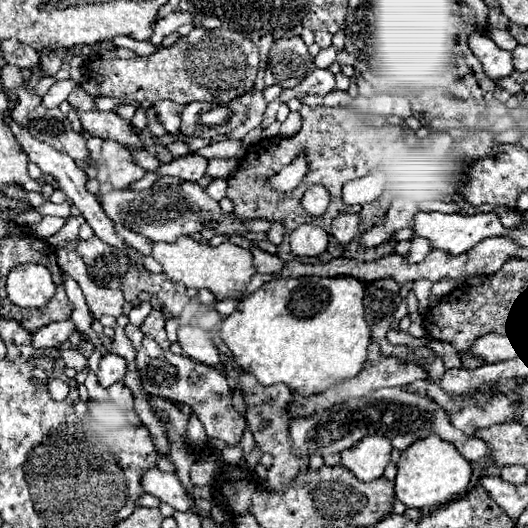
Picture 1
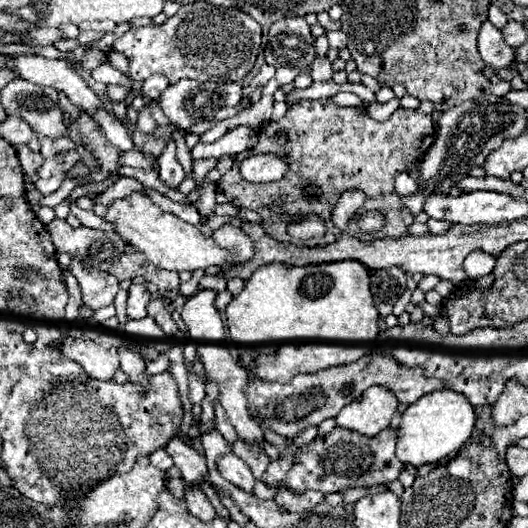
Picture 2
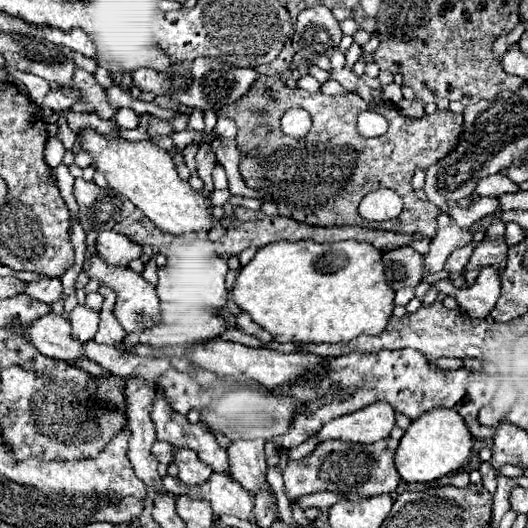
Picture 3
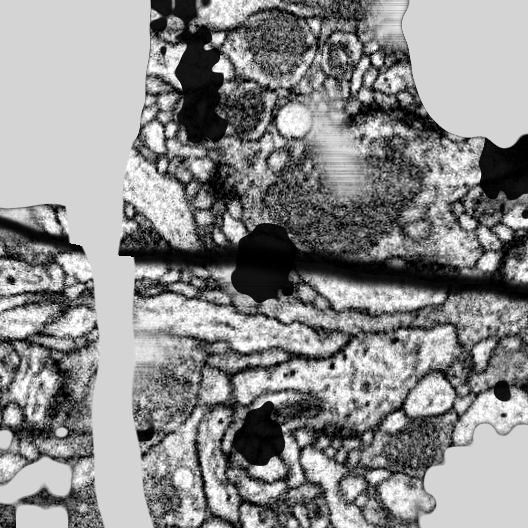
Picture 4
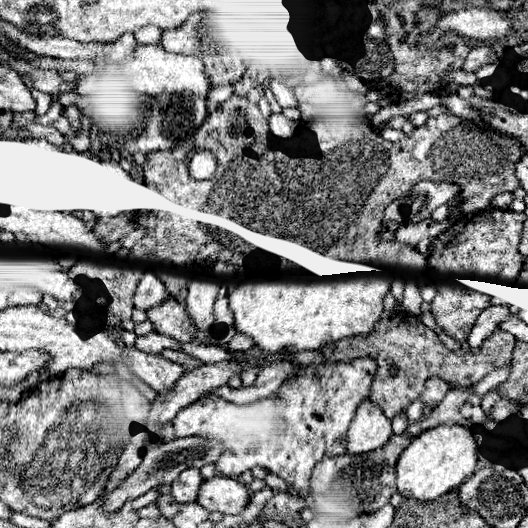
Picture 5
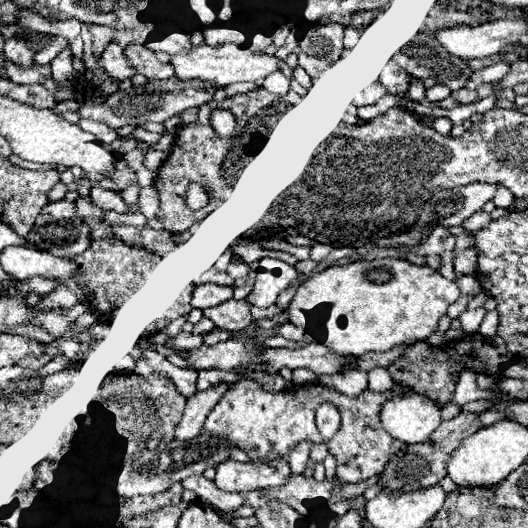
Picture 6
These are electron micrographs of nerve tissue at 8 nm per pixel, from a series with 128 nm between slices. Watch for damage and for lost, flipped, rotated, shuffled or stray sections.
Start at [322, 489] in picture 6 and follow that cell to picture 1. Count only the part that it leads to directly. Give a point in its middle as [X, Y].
[167, 487]

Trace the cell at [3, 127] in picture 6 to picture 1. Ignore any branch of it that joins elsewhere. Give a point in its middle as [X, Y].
[225, 269]

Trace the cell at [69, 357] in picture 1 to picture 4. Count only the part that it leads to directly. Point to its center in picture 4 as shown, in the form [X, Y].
[10, 276]

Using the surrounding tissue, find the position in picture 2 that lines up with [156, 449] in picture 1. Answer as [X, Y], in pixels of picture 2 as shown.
[155, 406]

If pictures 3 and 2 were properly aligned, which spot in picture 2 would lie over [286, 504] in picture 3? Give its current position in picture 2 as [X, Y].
[302, 504]

